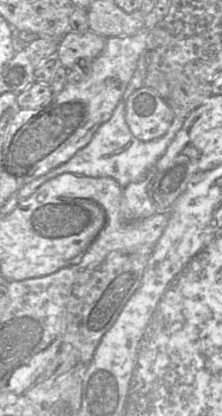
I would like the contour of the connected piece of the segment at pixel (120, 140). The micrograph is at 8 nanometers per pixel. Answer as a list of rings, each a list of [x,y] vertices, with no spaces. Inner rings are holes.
[[[144,52],[140,56],[133,77],[110,119],[101,125],[91,141],[67,162],[20,188],[16,193],[19,202],[31,196],[46,181],[63,173],[72,173],[87,177],[111,177],[124,188],[130,183],[141,180],[151,170],[159,158],[165,153],[177,132],[182,128],[185,118],[175,116],[166,134],[156,140],[140,141],[131,133],[125,120],[126,102],[135,90],[145,85],[148,65],[149,54]]]

